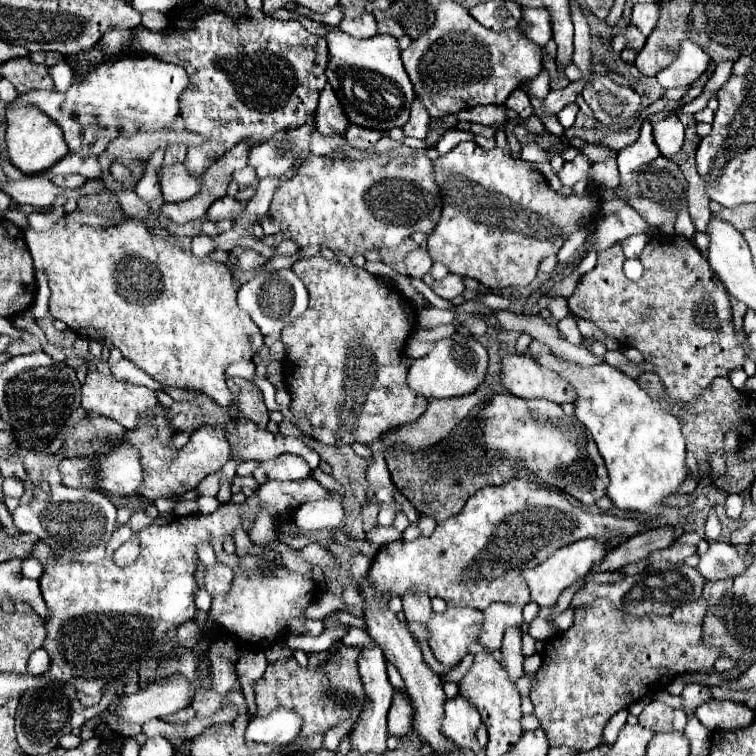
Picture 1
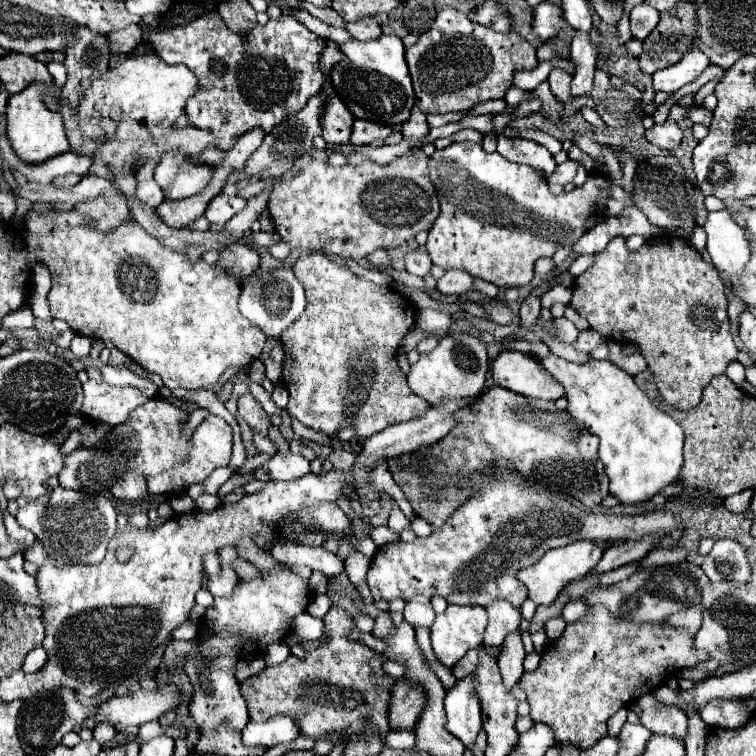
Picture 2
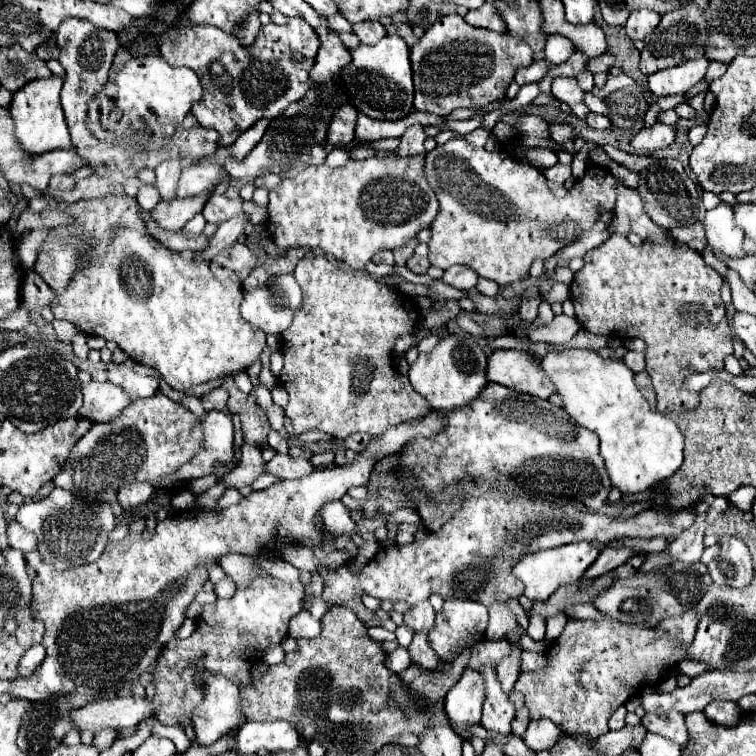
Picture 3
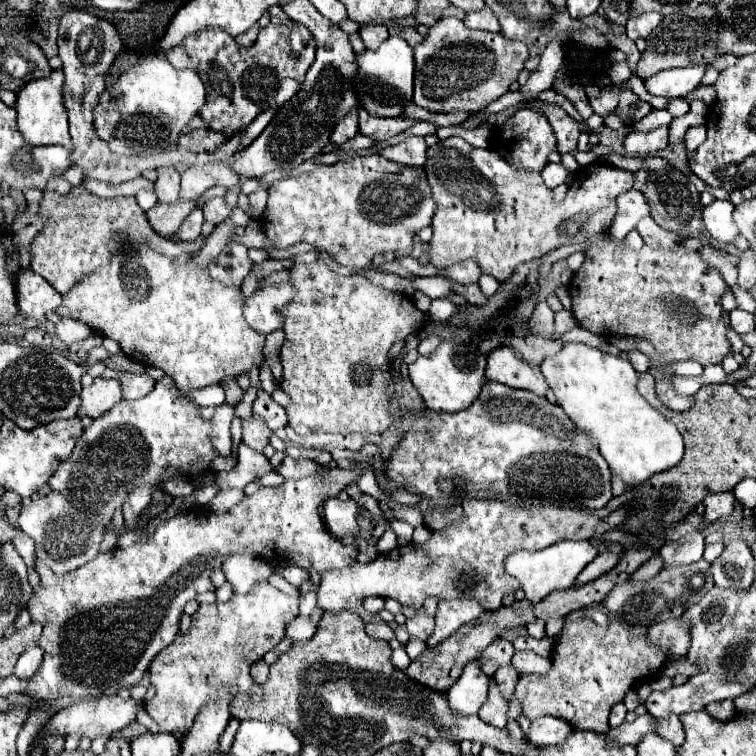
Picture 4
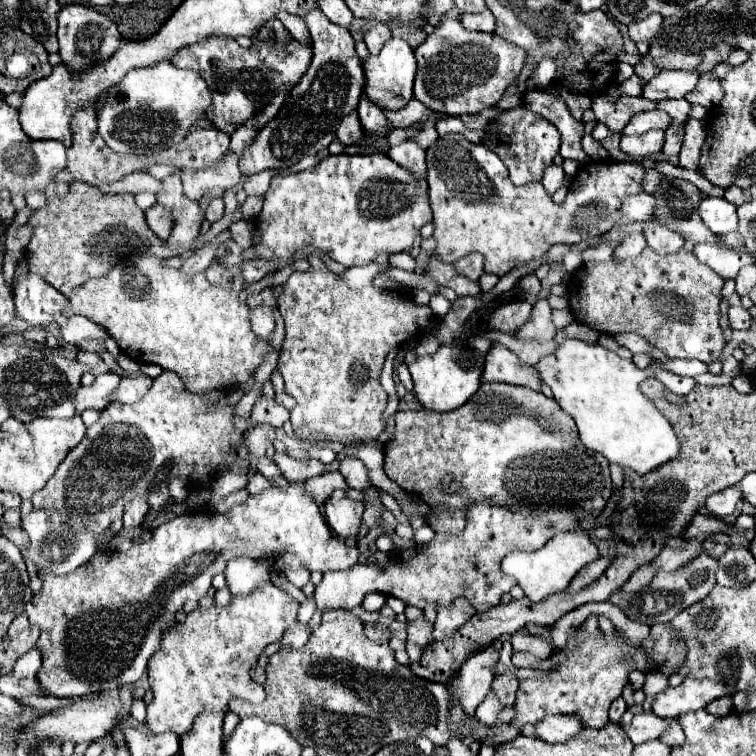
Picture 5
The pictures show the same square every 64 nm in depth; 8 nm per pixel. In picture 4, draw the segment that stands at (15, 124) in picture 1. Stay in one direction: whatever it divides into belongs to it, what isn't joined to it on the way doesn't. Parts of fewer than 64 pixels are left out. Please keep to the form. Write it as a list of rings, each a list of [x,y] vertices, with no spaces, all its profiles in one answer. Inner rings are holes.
[[[62,68],[54,70],[48,78],[32,80],[28,82],[20,92],[16,100],[16,112],[18,112],[18,128],[26,142],[38,146],[38,144],[62,144],[64,148],[72,148],[72,140],[68,134],[68,112],[64,106],[64,72]]]

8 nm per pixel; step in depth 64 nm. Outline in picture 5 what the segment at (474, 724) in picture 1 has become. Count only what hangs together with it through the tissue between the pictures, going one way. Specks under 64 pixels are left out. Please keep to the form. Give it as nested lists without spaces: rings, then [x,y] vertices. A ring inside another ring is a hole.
[[[486,646],[478,652],[472,652],[468,660],[460,668],[460,684],[458,684],[458,698],[464,706],[466,714],[474,714],[478,704],[486,698],[490,692],[492,680],[494,680],[494,664],[498,662],[498,652],[494,646]]]

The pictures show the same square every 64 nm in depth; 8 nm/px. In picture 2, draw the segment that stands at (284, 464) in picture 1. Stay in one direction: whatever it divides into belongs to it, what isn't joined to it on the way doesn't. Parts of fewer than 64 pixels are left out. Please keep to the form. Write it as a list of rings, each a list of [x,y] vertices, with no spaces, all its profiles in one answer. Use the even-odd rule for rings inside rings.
[[[276,452],[270,462],[260,466],[254,474],[258,480],[296,480],[310,472],[310,462],[302,454]]]

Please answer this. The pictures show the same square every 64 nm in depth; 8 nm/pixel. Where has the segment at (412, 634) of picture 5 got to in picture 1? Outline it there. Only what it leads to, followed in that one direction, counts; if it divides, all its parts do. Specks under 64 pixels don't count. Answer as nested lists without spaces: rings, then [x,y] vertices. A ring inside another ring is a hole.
[[[416,592],[416,594],[406,594],[402,596],[404,602],[404,614],[406,614],[406,622],[420,622],[426,624],[432,618],[432,606],[430,606],[430,598],[424,592]]]

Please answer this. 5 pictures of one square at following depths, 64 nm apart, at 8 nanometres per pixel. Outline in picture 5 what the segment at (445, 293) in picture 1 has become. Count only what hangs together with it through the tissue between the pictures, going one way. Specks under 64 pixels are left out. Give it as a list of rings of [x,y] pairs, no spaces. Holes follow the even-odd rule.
[[[470,252],[468,256],[464,256],[456,262],[456,268],[460,274],[464,274],[476,282],[484,272],[484,256],[480,252]]]

